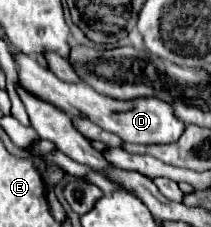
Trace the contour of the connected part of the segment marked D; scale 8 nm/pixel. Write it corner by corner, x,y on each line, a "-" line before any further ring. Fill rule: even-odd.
16,52
16,64
20,66
20,70
18,70
20,84
26,86
26,90
30,90
38,98
44,98
50,104
58,106
68,116
82,116
82,118
92,120
100,128
104,128
112,134
118,134
124,142
132,142
132,144
168,144
168,142
176,142
180,138
180,134
184,132
184,124
180,120
176,120
170,104
166,104
158,98
136,98
136,100
130,100
130,102
122,102
122,100
116,100
116,98
106,98
106,96
90,90
90,86
86,86
86,82
76,82
76,84
62,82
58,76
54,76
46,68
44,58
26,56
22,52

